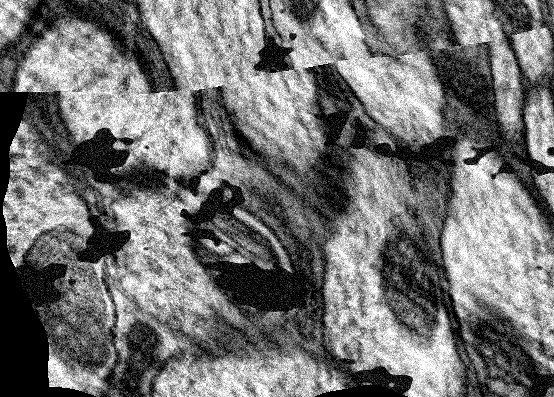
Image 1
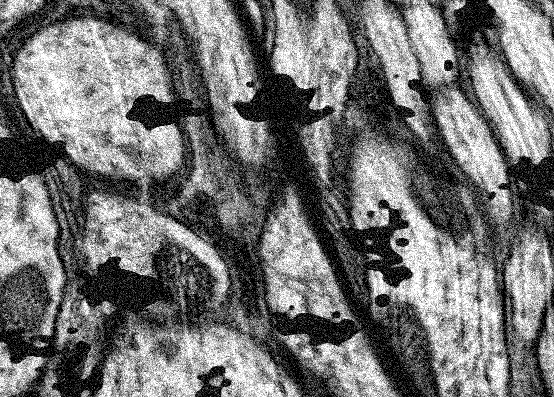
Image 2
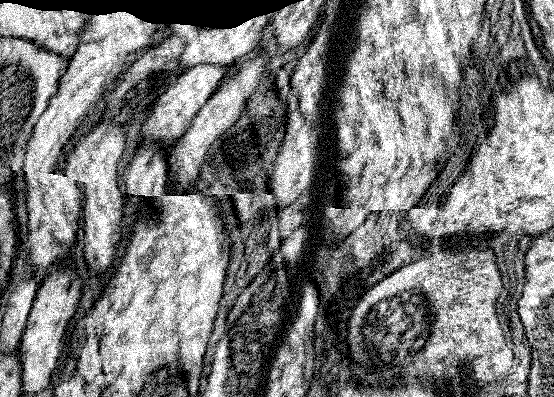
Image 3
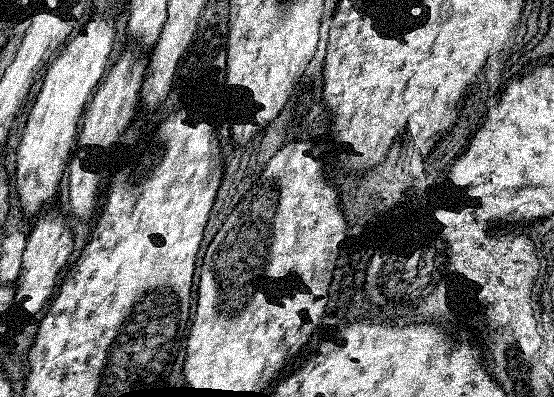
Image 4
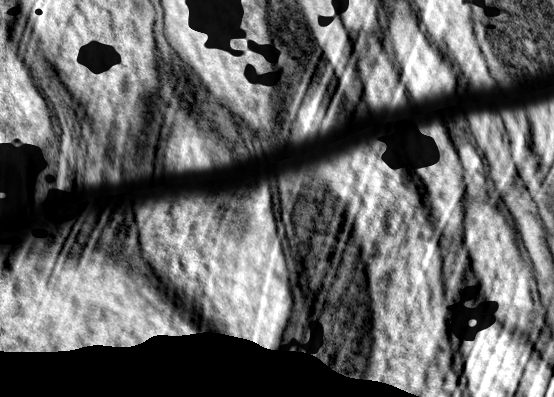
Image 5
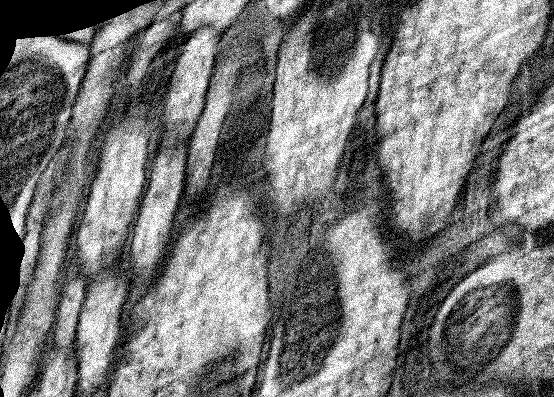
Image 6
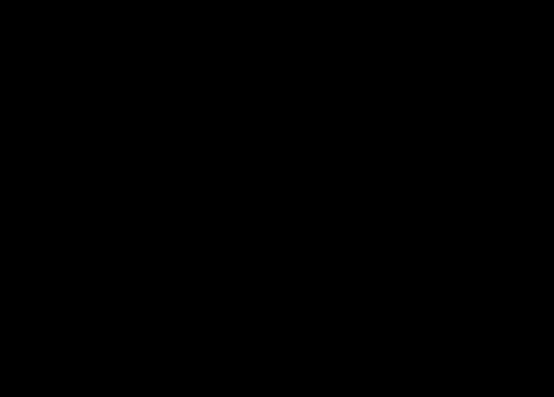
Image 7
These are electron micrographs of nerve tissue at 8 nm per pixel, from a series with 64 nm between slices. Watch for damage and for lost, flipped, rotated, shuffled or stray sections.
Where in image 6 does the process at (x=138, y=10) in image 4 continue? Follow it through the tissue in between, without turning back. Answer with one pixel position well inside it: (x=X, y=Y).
(x=184, y=100)

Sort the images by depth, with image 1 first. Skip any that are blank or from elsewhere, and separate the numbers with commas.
1, 6, 3, 4, 5, 2

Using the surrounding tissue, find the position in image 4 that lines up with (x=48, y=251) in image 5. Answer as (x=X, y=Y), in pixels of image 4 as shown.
(x=413, y=315)

